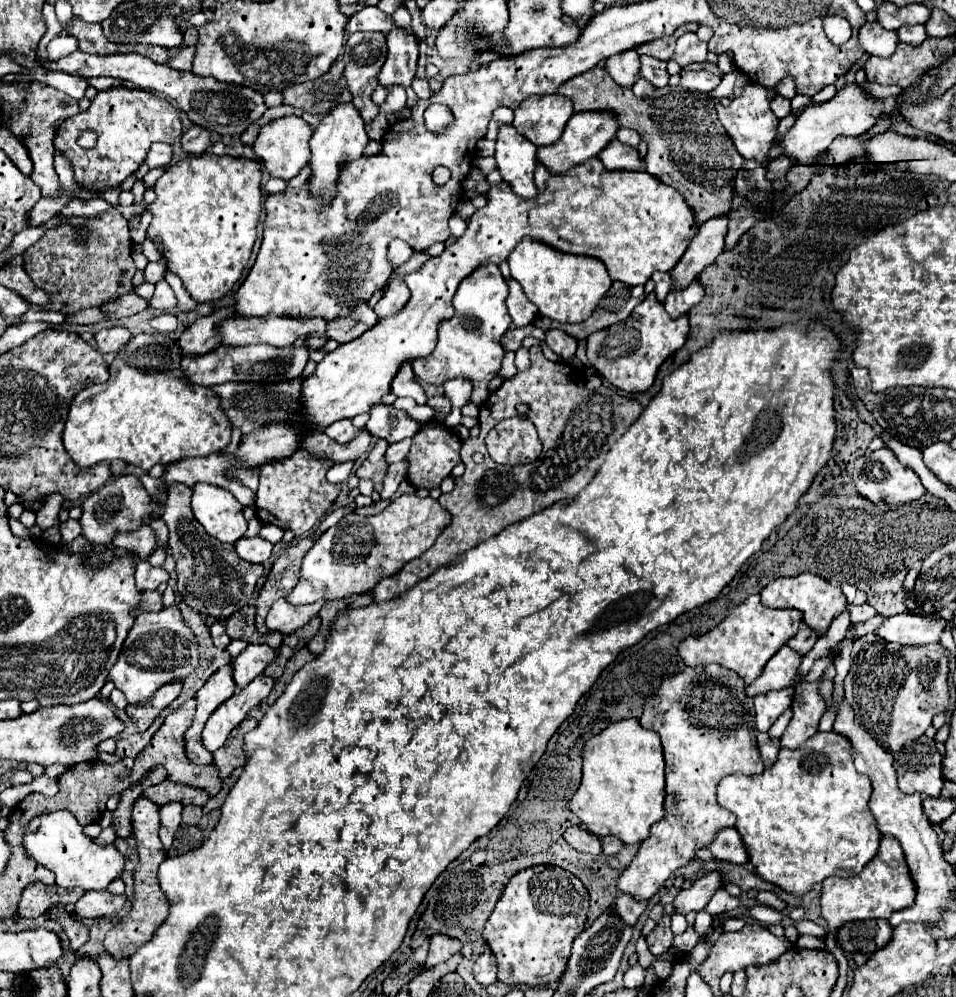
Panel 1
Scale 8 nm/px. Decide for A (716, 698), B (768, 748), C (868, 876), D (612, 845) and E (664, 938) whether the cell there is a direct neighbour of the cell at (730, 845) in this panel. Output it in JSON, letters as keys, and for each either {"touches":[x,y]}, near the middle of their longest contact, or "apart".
{"A":{"touches":[717,832]},"B":"apart","C":"apart","D":"apart","E":"apart"}

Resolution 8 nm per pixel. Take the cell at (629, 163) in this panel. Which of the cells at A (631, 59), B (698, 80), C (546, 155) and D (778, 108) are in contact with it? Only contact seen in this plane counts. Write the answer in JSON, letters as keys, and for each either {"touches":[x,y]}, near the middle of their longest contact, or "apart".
{"A":"apart","B":"apart","C":{"touches":[606,147]},"D":"apart"}

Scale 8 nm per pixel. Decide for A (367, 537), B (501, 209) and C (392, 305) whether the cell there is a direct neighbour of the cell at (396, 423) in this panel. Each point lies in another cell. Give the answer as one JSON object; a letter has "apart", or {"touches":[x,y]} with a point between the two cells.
{"A":"apart","B":{"touches":[372,406]},"C":"apart"}

